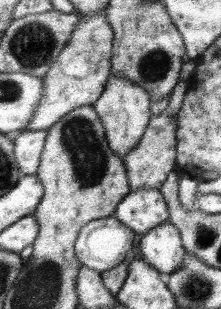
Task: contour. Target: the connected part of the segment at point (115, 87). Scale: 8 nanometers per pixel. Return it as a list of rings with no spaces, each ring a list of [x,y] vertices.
[[[112,73],[108,77],[101,96],[92,104],[92,107],[99,115],[107,136],[107,142],[109,142],[109,149],[115,155],[124,158],[135,149],[137,142],[141,140],[151,121],[151,103],[146,90],[138,84],[131,82],[124,76],[115,76]]]

